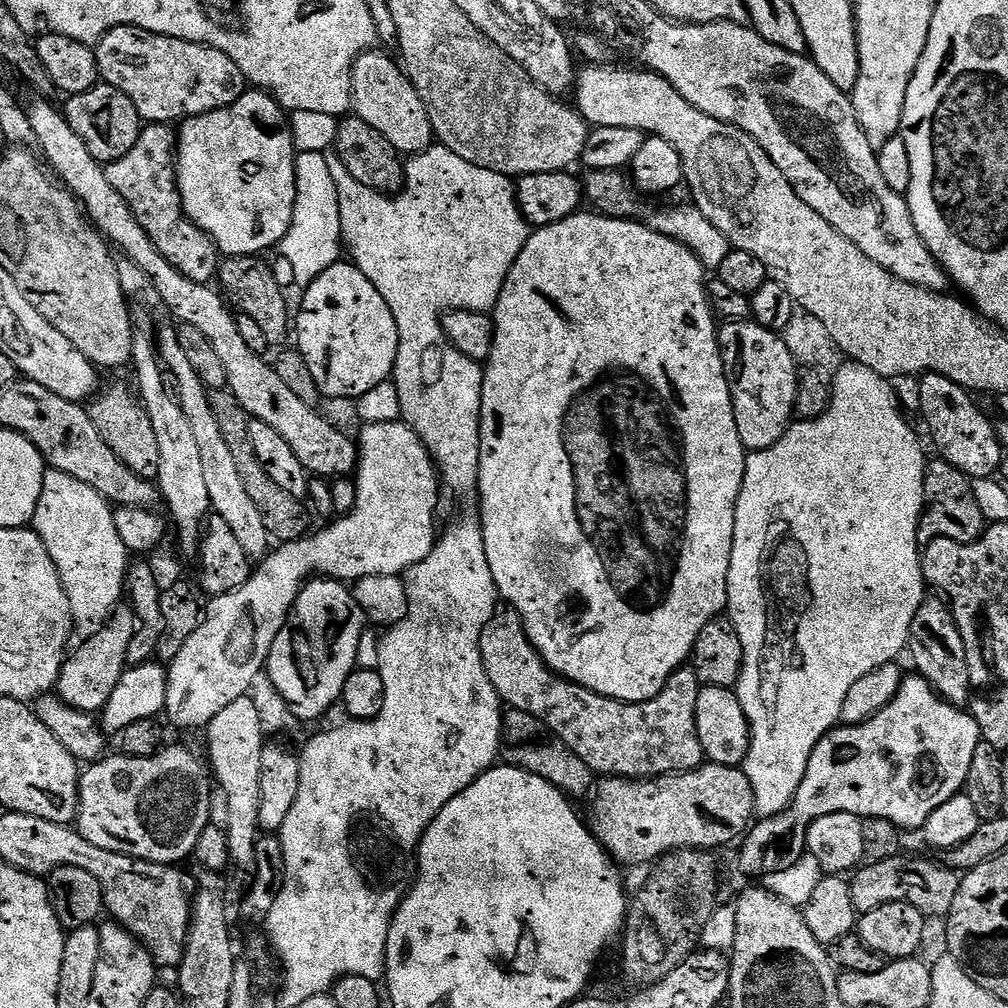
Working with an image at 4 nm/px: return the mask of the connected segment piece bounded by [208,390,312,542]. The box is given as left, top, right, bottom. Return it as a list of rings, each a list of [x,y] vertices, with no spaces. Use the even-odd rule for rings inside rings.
[[[227,390],[209,391],[210,406],[214,410],[214,418],[218,421],[223,436],[226,438],[226,446],[230,446],[234,453],[234,462],[238,466],[238,474],[242,474],[242,482],[246,485],[246,494],[258,506],[258,514],[262,514],[262,522],[266,525],[269,537],[276,542],[289,540],[301,540],[309,535],[312,520],[308,517],[308,504],[303,500],[294,498],[287,490],[281,490],[276,483],[262,470],[262,462],[254,458],[254,445],[250,442],[250,417],[246,410],[234,398],[234,394]]]

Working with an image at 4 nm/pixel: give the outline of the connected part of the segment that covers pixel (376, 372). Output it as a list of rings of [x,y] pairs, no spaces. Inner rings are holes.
[[[337,262],[330,266],[316,281],[303,289],[304,297],[300,300],[300,313],[294,316],[294,344],[302,354],[302,358],[306,362],[306,366],[310,366],[310,374],[314,374],[314,382],[318,382],[318,390],[321,397],[332,400],[349,400],[355,402],[359,400],[362,394],[366,394],[366,390],[374,390],[374,386],[385,383],[392,375],[392,367],[396,364],[398,358],[398,326],[394,322],[394,314],[390,314],[390,306],[386,306],[386,301],[382,298],[382,294],[378,294],[378,290],[374,290],[374,282],[370,282],[370,278],[366,278],[366,274],[362,274],[356,269],[356,265],[351,262]]]

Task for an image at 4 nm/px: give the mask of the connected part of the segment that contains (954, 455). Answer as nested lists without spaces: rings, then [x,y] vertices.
[[[929,372],[919,377],[920,412],[924,415],[924,424],[936,443],[939,459],[953,464],[972,480],[995,477],[1000,471],[1000,463],[1006,459],[1005,445],[1000,443],[996,433],[996,424],[988,421],[988,416],[975,404],[973,393],[968,389],[950,382],[937,372]]]

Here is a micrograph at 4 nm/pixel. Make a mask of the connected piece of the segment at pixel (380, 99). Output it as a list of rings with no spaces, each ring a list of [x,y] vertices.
[[[369,50],[357,58],[352,67],[352,102],[351,111],[362,122],[367,122],[394,146],[401,154],[425,152],[433,147],[434,133],[430,114],[418,98],[418,90],[404,73],[403,67],[384,50]]]

